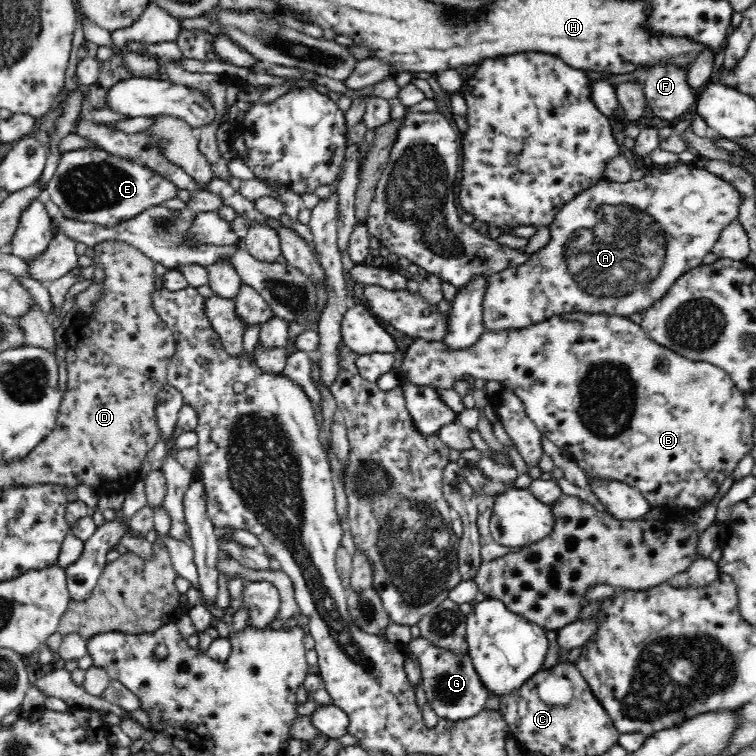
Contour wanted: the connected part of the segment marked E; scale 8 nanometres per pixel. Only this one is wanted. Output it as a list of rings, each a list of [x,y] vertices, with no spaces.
[[[92,147],[61,152],[56,172],[47,180],[45,188],[47,200],[58,206],[61,216],[96,223],[104,228],[136,218],[151,206],[174,198],[178,190],[175,184],[153,170]]]

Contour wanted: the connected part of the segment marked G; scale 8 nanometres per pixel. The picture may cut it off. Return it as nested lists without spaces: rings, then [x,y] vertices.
[[[422,636],[405,644],[405,650],[414,655],[416,663],[420,665],[425,697],[431,701],[432,708],[440,719],[462,721],[464,718],[475,716],[486,708],[486,699],[490,691],[480,682],[474,663],[467,652],[455,653]]]

